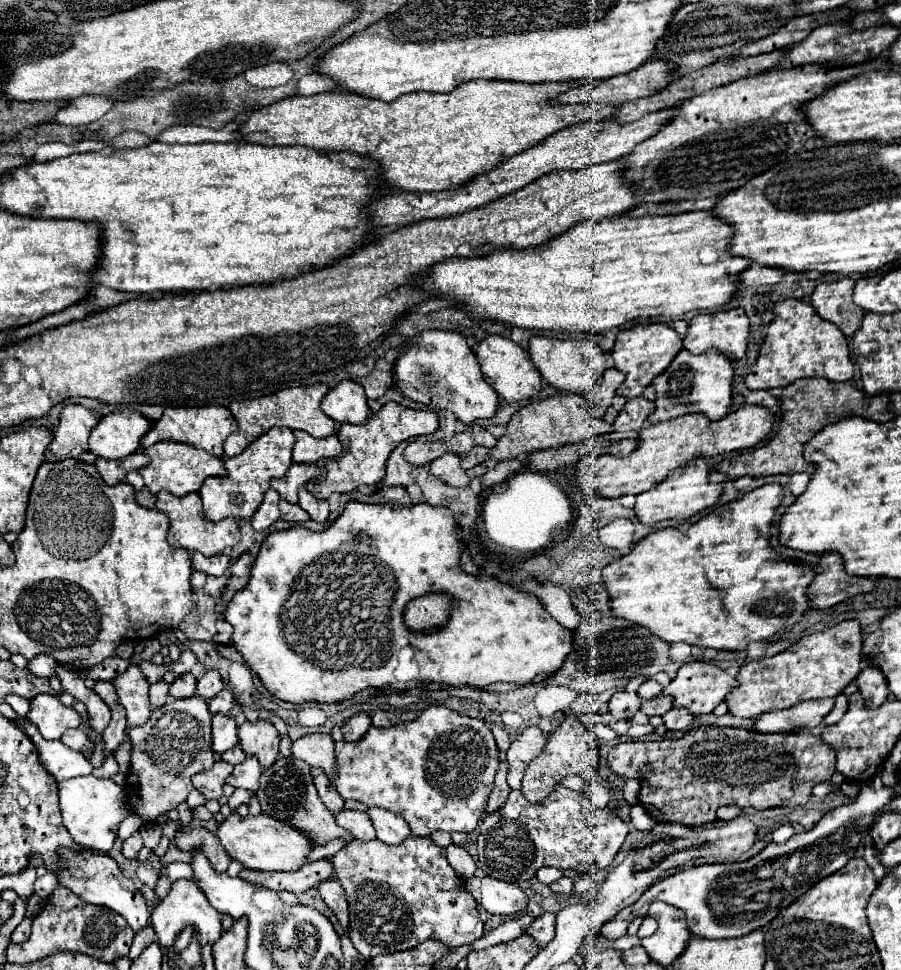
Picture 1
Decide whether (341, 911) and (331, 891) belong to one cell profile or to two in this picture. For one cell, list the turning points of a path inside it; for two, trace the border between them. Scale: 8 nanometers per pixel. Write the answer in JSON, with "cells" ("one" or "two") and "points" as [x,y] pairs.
{"cells":"one","points":[[330,902]]}

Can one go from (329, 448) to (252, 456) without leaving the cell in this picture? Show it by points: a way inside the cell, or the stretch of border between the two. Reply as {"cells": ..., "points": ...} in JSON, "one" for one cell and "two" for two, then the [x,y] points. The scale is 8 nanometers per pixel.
{"cells":"two","points":[[293,430],[296,439],[292,450],[293,463]]}

